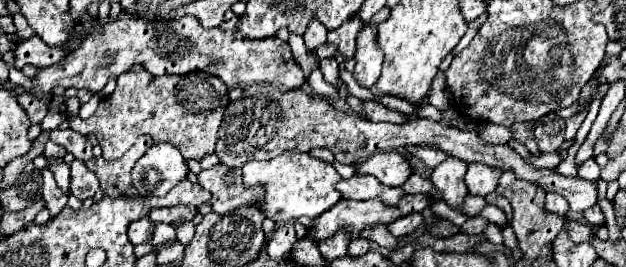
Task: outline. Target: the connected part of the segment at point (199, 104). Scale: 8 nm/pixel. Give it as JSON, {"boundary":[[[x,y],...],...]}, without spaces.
{"boundary":[[[134,65],[118,77],[114,93],[100,101],[90,119],[80,119],[80,115],[72,113],[64,113],[64,117],[70,129],[82,135],[94,133],[102,145],[104,159],[110,161],[124,155],[138,135],[150,135],[156,143],[172,143],[182,151],[184,159],[202,161],[204,155],[214,153],[216,133],[228,103],[228,87],[210,73],[192,71],[186,75],[154,77],[142,65]]]}

